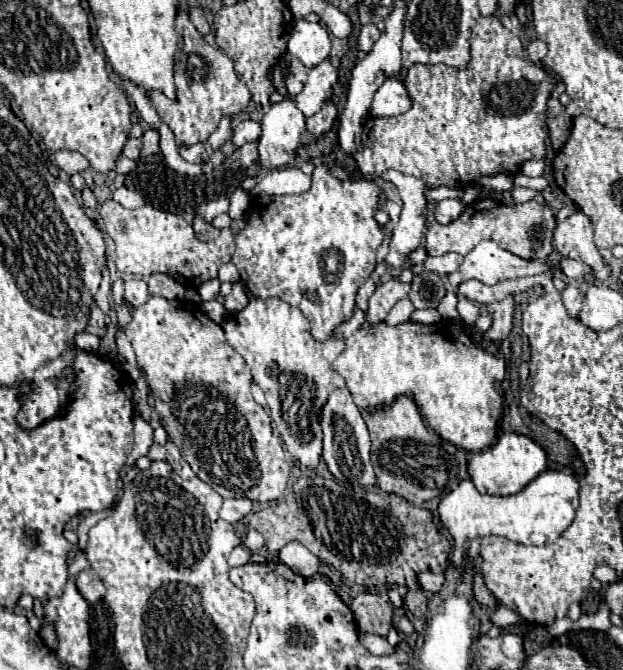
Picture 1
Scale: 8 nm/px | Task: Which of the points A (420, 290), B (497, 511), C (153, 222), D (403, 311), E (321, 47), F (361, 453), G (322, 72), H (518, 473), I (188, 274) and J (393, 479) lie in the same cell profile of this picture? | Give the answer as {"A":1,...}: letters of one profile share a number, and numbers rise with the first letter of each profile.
{"A":1,"B":2,"C":3,"D":4,"E":5,"F":6,"G":7,"H":8,"I":3,"J":9}

